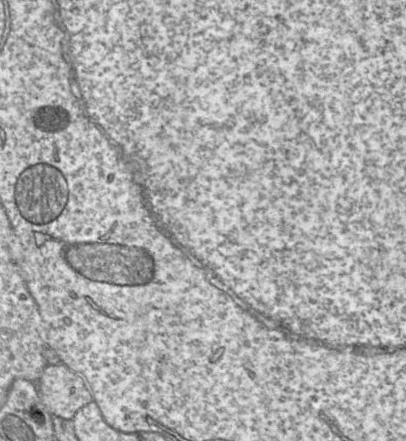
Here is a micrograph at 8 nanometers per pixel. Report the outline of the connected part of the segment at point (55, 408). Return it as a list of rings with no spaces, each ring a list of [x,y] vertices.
[[[48,364],[36,382],[41,401],[51,415],[73,419],[76,412],[93,401],[89,385],[65,364]]]

